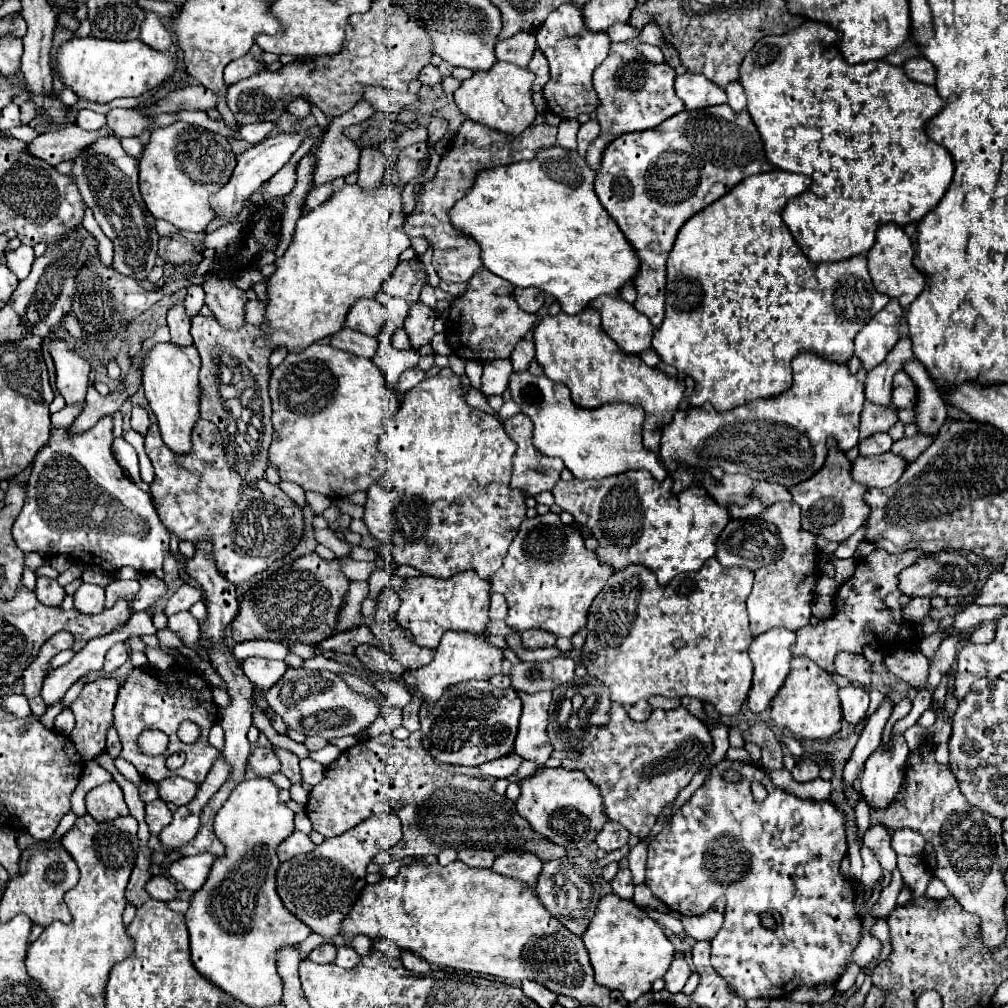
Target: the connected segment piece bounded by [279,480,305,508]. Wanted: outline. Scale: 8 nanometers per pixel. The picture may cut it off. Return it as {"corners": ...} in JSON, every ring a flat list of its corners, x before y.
{"corners":[[281,480,281,482,279,482,279,488,281,488,289,498,293,498,301,508,305,506,305,494,303,494,303,488,301,488,301,486,297,486,297,484,293,484,293,482]]}

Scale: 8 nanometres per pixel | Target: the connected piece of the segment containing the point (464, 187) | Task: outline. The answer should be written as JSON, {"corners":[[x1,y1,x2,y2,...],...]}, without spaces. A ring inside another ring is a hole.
{"corners":[[471,120,463,122,457,136,453,138,451,148,441,158,435,176,421,184,415,210,409,214,405,222,405,234,410,239,423,237,433,242,433,266,441,280,467,282,475,274,475,270,483,266,479,256,479,244,471,236,457,232,457,228,453,228,449,220,449,210,453,208,453,204,471,190,481,170,497,168,501,164,509,166,521,160,535,160,541,148,555,146,555,136,557,128,547,124,529,126,525,132,521,132,521,136,501,136,501,132,491,132,491,128,485,128,483,124,473,124]]}

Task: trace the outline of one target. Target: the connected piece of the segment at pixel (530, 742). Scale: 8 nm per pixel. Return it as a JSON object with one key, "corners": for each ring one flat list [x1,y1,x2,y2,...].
{"corners":[[517,692,523,702,523,714,519,720,519,734,515,738,515,752,535,764,545,764,551,758,553,746,547,738,547,718,551,706,551,692,525,694]]}

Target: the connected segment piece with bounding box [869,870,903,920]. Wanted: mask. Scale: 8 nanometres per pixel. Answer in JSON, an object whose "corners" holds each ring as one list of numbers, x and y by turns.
{"corners":[[895,870,895,872,893,872,893,882,891,882,887,888,883,888,879,900,877,900,873,906,869,906,869,914,871,914,875,920,881,920,881,918,887,918,887,916,889,916,889,912,891,912,891,910,895,908,895,904,897,904,897,896,899,896,899,892,901,892,901,886,903,886,903,878,901,878,899,870]]}

